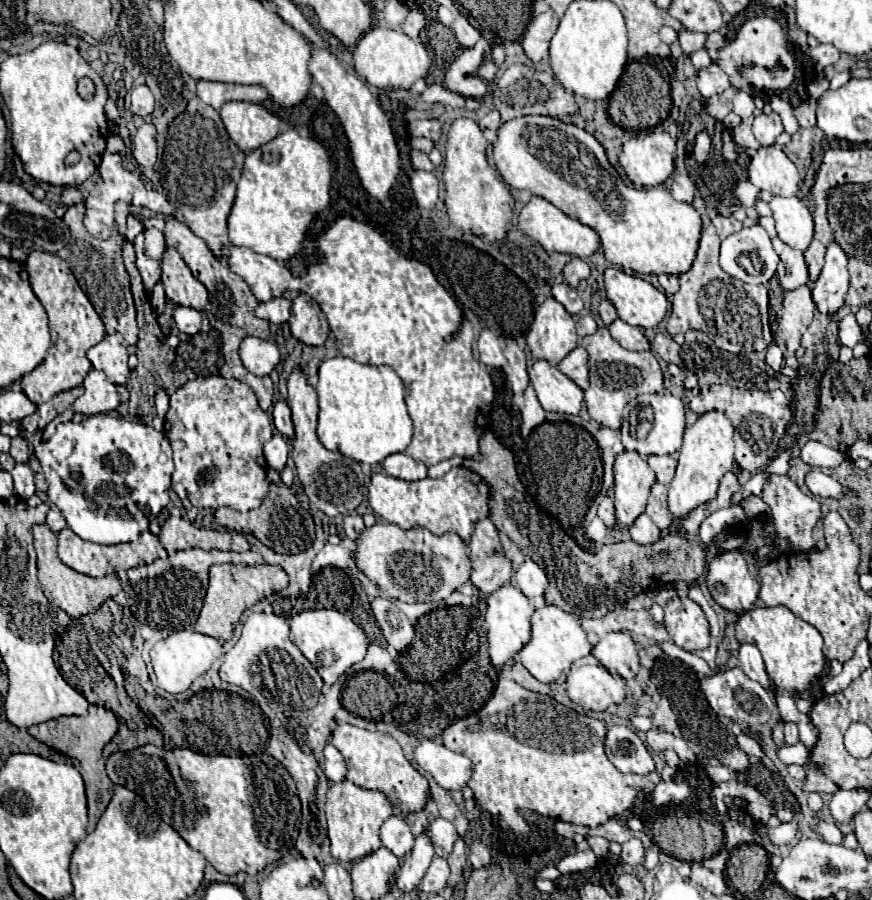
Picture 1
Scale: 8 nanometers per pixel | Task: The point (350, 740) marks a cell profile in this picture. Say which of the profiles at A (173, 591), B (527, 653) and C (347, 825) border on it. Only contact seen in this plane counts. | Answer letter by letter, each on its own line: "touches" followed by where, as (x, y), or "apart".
A: apart
B: apart
C: touches (372, 789)

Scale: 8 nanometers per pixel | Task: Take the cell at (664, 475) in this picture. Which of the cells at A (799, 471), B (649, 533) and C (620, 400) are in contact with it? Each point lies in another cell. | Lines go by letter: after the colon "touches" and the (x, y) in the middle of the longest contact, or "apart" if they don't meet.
A: apart
B: apart
C: apart

